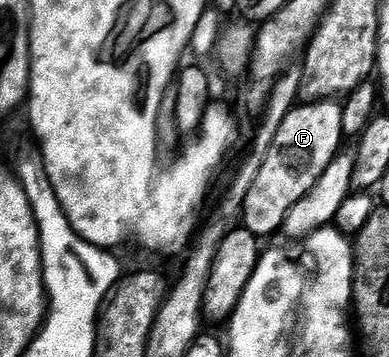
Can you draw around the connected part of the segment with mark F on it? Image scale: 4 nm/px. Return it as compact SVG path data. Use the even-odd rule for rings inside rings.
M335 99L299 103L289 111L285 123L281 123L277 139L273 139L273 147L261 165L252 190L245 197L242 228L260 239L282 230L291 208L301 203L309 191L313 191L325 167L329 167L329 163L340 153L342 145L339 144L345 141L341 127L342 114L343 106Z

